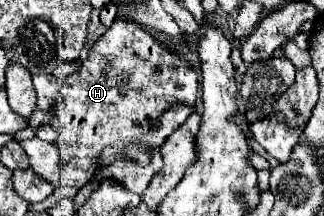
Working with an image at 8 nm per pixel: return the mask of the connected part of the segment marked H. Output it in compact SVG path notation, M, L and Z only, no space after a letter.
M116 17L114 23L108 27L108 31L96 41L92 47L88 59L84 61L82 69L70 77L62 79L62 89L58 93L60 99L60 109L56 111L56 117L52 121L54 129L58 131L56 147L60 151L60 193L68 199L74 199L76 193L88 183L92 177L98 157L104 147L114 145L116 141L122 139L134 139L144 135L152 123L160 117L162 111L166 111L174 103L184 103L184 105L194 105L198 99L198 77L196 73L180 65L180 59L172 57L172 51L164 47L148 29Z

